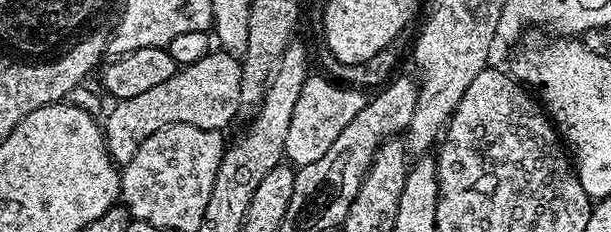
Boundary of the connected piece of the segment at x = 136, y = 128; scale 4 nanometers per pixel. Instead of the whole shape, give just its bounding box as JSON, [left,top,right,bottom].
[104,48,242,164]

